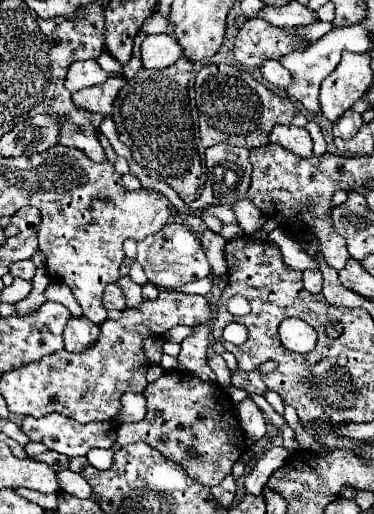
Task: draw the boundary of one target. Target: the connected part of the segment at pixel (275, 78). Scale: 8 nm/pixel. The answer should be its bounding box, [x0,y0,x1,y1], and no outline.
[260,60,290,88]

